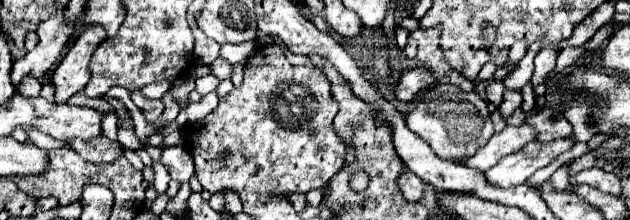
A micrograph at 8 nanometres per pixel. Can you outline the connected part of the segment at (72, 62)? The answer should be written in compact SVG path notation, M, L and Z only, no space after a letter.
M89 27L75 39L51 79L55 85L55 103L67 103L69 97L85 89L89 81L89 59L101 41L105 41L101 27Z

